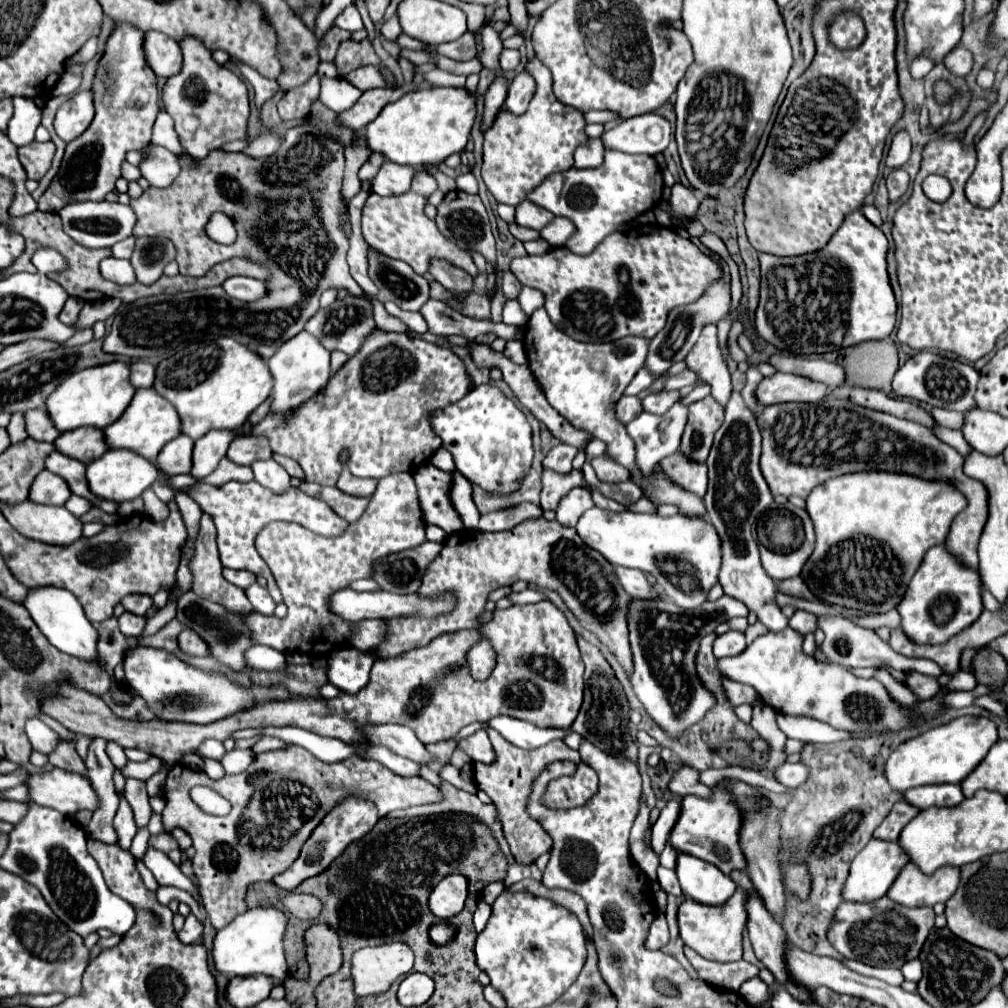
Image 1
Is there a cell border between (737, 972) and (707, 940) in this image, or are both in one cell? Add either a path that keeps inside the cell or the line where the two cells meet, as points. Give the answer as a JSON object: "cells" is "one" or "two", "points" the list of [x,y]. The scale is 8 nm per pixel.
{"cells":"two","points":[[685,946],[691,947],[696,953],[712,961],[736,962],[743,960]]}

